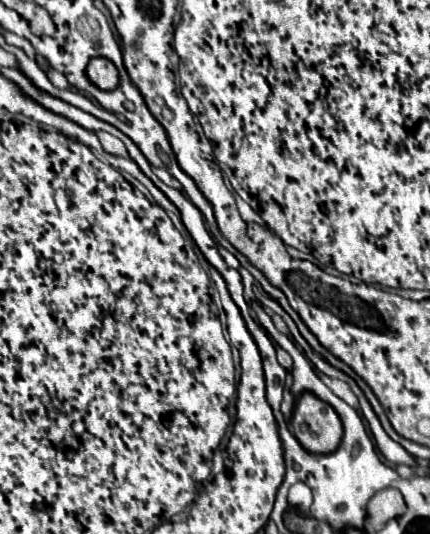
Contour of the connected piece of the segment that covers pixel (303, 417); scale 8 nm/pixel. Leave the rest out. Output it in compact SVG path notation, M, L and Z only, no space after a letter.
M310 392L298 398L290 422L296 440L312 454L330 454L342 440L342 422L338 414Z

